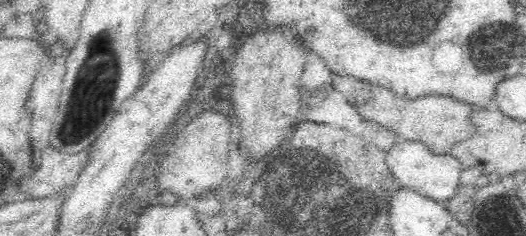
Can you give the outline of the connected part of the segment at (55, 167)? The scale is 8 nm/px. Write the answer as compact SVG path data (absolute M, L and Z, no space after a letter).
M89 143L85 149L76 153L65 152L52 145L47 146L42 153L41 165L35 168L35 179L25 181L22 192L32 191L31 197L45 196L75 184L87 167L87 161L93 157L93 150L94 143Z

